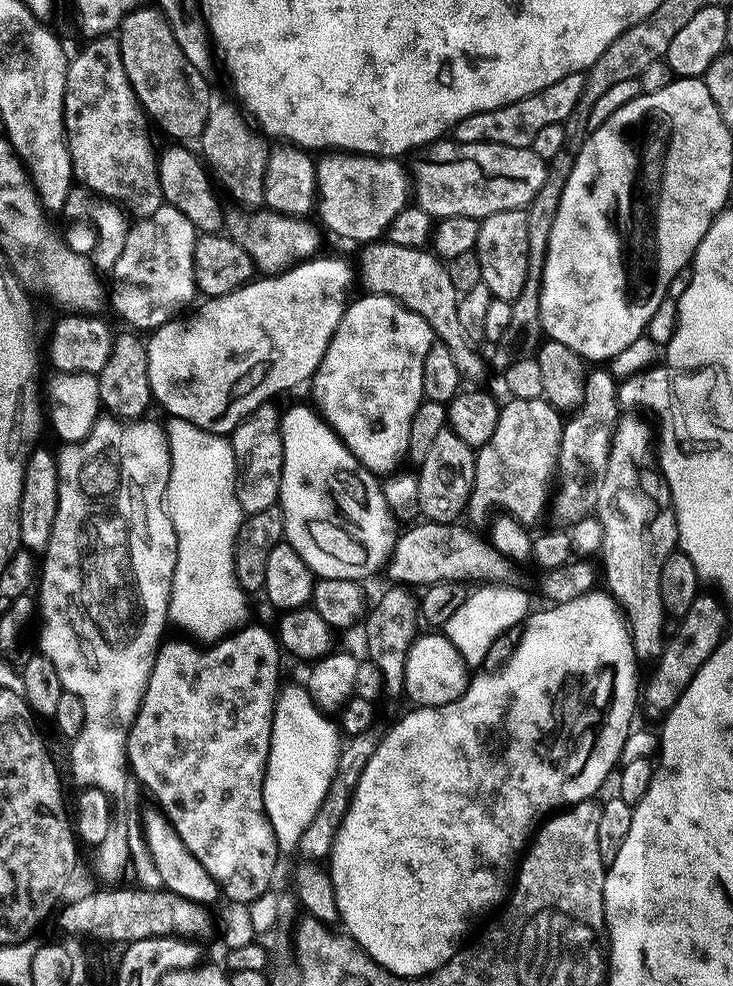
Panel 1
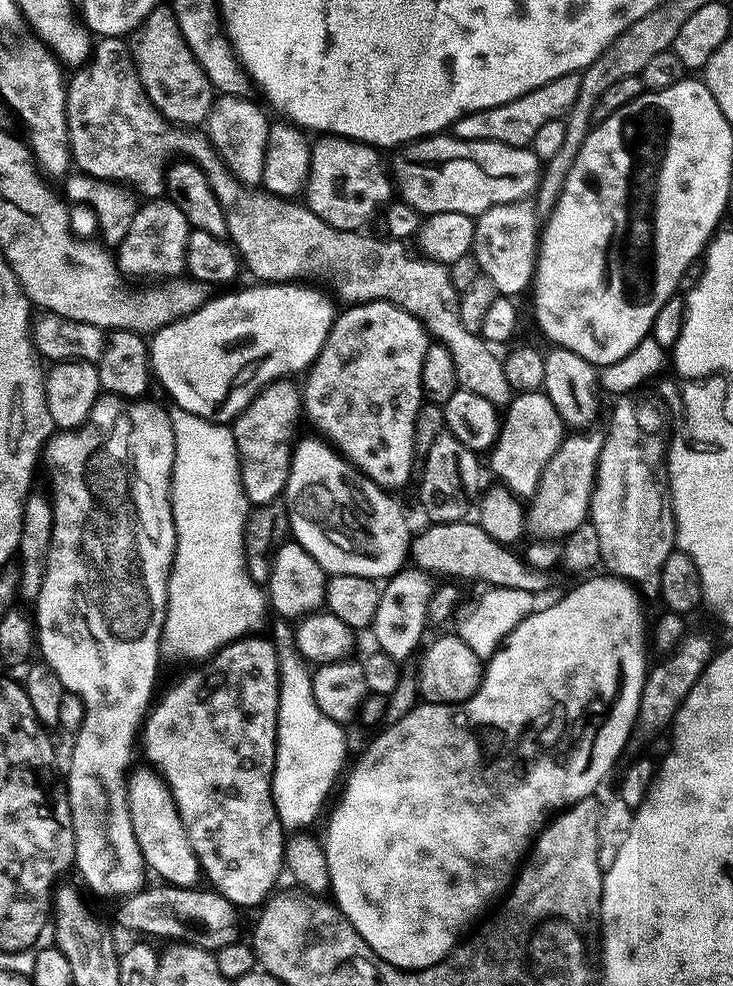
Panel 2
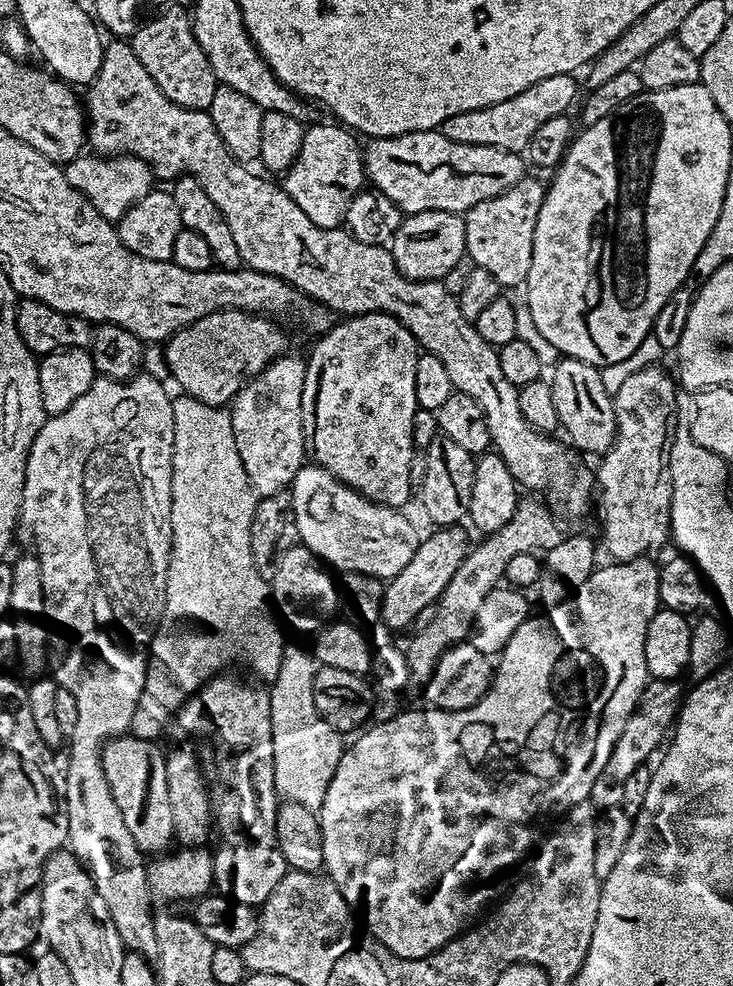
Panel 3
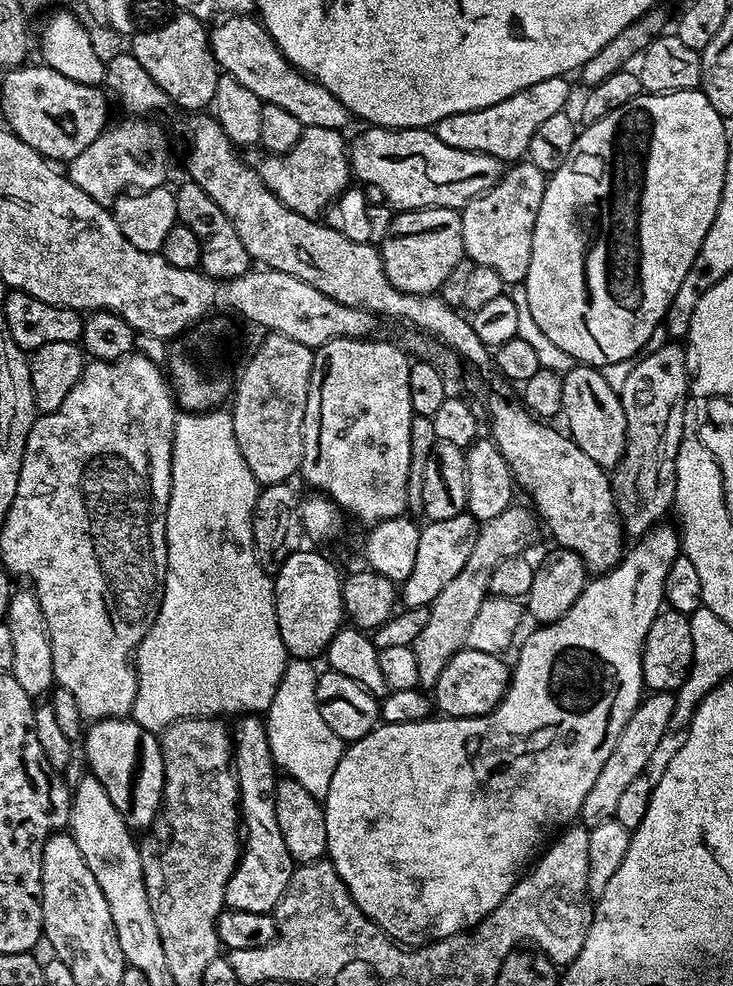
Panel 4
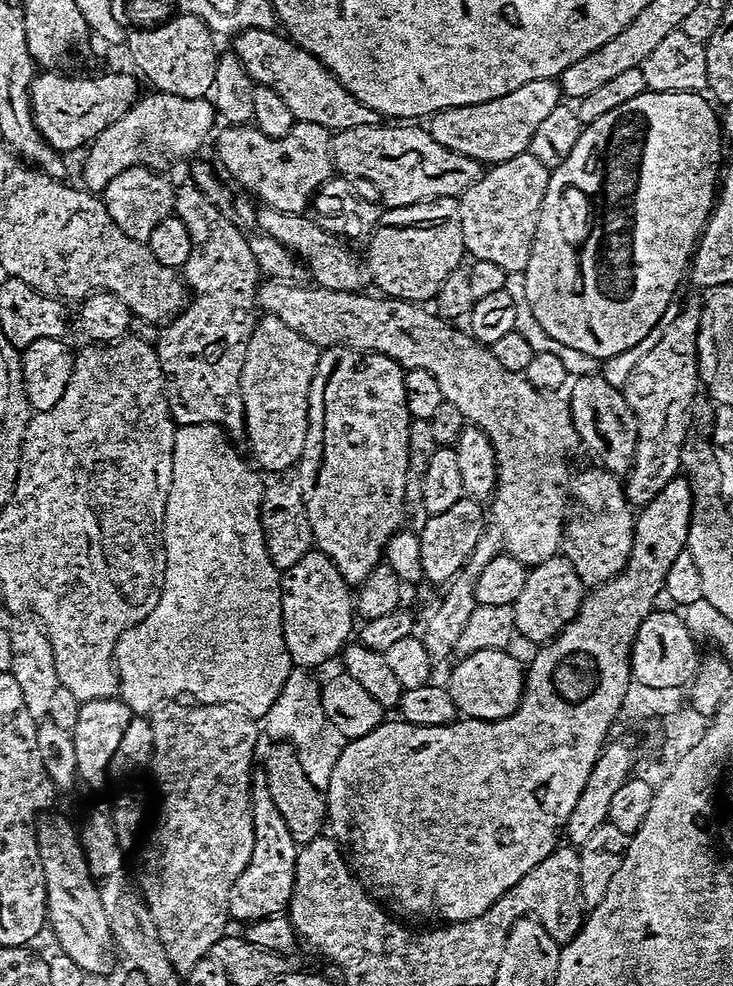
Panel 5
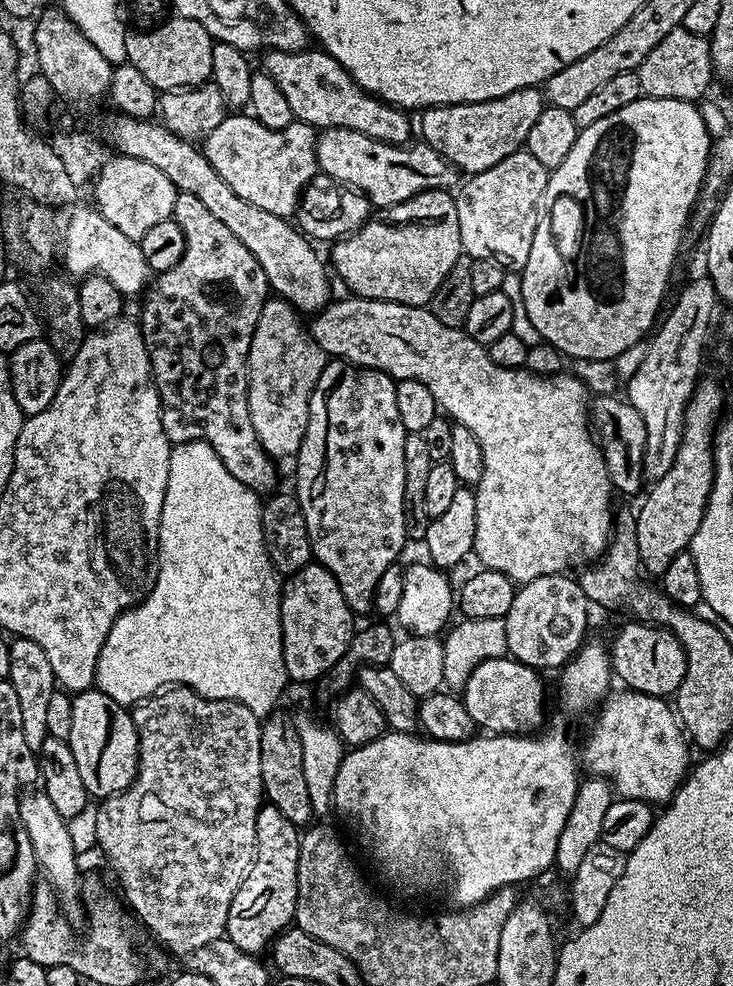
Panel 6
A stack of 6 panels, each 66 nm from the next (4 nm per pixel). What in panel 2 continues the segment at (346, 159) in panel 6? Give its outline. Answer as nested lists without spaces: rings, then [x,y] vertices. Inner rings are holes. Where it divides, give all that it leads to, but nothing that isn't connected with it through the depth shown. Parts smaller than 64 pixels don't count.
[[[437,134],[434,136],[426,136],[422,140],[414,140],[410,144],[403,145],[402,151],[399,153],[393,164],[390,164],[390,176],[394,181],[395,191],[398,193],[399,199],[407,203],[410,207],[417,210],[420,214],[431,214],[433,212],[457,212],[458,214],[466,214],[470,217],[478,217],[486,210],[490,210],[490,206],[502,206],[506,202],[514,202],[515,200],[529,199],[536,191],[536,185],[540,183],[540,174],[542,171],[542,162],[532,153],[531,147],[519,148],[518,146],[510,146],[502,142],[494,142],[493,140],[460,140],[451,134]]]

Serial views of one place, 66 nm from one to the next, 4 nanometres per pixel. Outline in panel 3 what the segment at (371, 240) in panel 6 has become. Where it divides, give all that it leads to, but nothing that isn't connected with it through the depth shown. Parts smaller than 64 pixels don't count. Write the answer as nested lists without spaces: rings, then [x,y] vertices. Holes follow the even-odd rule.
[[[414,212],[403,217],[397,232],[390,239],[390,251],[398,270],[411,280],[443,281],[450,269],[466,255],[466,226],[463,215],[455,212]]]

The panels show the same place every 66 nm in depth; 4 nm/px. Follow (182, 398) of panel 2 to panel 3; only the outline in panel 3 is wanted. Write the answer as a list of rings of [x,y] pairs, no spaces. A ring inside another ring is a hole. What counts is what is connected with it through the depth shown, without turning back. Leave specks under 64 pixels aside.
[[[225,308],[222,312],[206,314],[206,318],[198,318],[190,326],[178,330],[163,345],[164,360],[172,371],[174,379],[180,383],[179,391],[185,396],[192,396],[198,402],[214,408],[224,408],[231,405],[236,395],[241,392],[249,380],[254,379],[259,372],[272,360],[285,355],[288,340],[279,323],[269,317],[240,312],[237,308]]]

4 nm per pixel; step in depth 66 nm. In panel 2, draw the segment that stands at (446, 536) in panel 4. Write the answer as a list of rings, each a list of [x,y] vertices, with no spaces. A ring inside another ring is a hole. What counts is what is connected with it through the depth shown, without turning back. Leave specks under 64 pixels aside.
[[[410,566],[399,570],[381,587],[378,609],[370,632],[374,634],[379,651],[404,661],[419,644],[426,626],[428,627],[429,604],[436,591],[433,577],[424,569]]]

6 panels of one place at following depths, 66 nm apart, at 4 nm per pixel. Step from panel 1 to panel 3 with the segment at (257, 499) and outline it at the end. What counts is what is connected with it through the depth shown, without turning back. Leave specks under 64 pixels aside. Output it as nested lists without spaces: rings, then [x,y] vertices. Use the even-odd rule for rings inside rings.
[[[282,355],[249,380],[230,405],[234,446],[238,446],[242,470],[246,470],[246,478],[257,497],[285,491],[306,463],[302,390],[306,386],[307,369],[303,355]]]

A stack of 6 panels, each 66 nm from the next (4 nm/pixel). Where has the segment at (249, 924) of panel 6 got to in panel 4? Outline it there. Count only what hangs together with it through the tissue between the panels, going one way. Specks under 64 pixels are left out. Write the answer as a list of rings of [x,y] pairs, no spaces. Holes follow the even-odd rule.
[[[244,714],[234,724],[234,767],[236,781],[240,787],[240,814],[242,817],[242,855],[230,882],[226,882],[225,905],[234,911],[271,913],[276,903],[284,896],[292,877],[294,861],[290,850],[286,850],[286,842],[282,838],[282,830],[278,830],[278,814],[276,813],[276,782],[278,769],[272,758],[268,729],[265,721],[256,714]]]

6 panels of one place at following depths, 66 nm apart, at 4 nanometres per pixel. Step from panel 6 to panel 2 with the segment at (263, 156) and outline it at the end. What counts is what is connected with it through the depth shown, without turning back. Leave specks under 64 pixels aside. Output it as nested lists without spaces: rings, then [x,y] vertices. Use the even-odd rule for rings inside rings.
[[[324,134],[317,140],[320,141],[312,144],[312,157],[306,183],[306,197],[308,196],[306,207],[314,214],[318,214],[318,218],[322,218],[322,222],[332,228],[343,232],[363,229],[363,224],[371,218],[376,208],[383,209],[394,196],[394,184],[386,164],[380,161],[381,153],[371,144],[359,144],[357,140],[349,140],[347,136]]]

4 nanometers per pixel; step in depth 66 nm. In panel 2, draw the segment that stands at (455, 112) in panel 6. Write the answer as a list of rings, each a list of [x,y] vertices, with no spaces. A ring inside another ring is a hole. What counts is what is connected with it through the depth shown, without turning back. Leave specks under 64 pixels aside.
[[[581,73],[562,74],[562,78],[554,78],[546,82],[546,86],[538,86],[533,92],[522,94],[522,98],[514,98],[514,102],[506,102],[497,108],[487,108],[477,112],[465,112],[452,125],[451,135],[460,140],[493,140],[510,146],[527,148],[531,145],[534,134],[545,122],[567,117],[574,106],[574,98],[578,98],[578,86]]]

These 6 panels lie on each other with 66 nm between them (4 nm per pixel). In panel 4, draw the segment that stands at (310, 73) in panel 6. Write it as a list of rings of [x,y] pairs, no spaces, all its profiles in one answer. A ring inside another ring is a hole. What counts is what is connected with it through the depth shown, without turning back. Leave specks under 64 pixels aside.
[[[232,14],[210,32],[212,53],[216,59],[216,66],[221,73],[232,76],[246,90],[258,94],[258,98],[266,104],[282,106],[298,118],[298,122],[305,128],[326,126],[327,128],[347,129],[350,113],[348,108],[311,76],[297,70],[288,59],[278,50],[274,38],[264,29],[264,25],[252,14]]]

